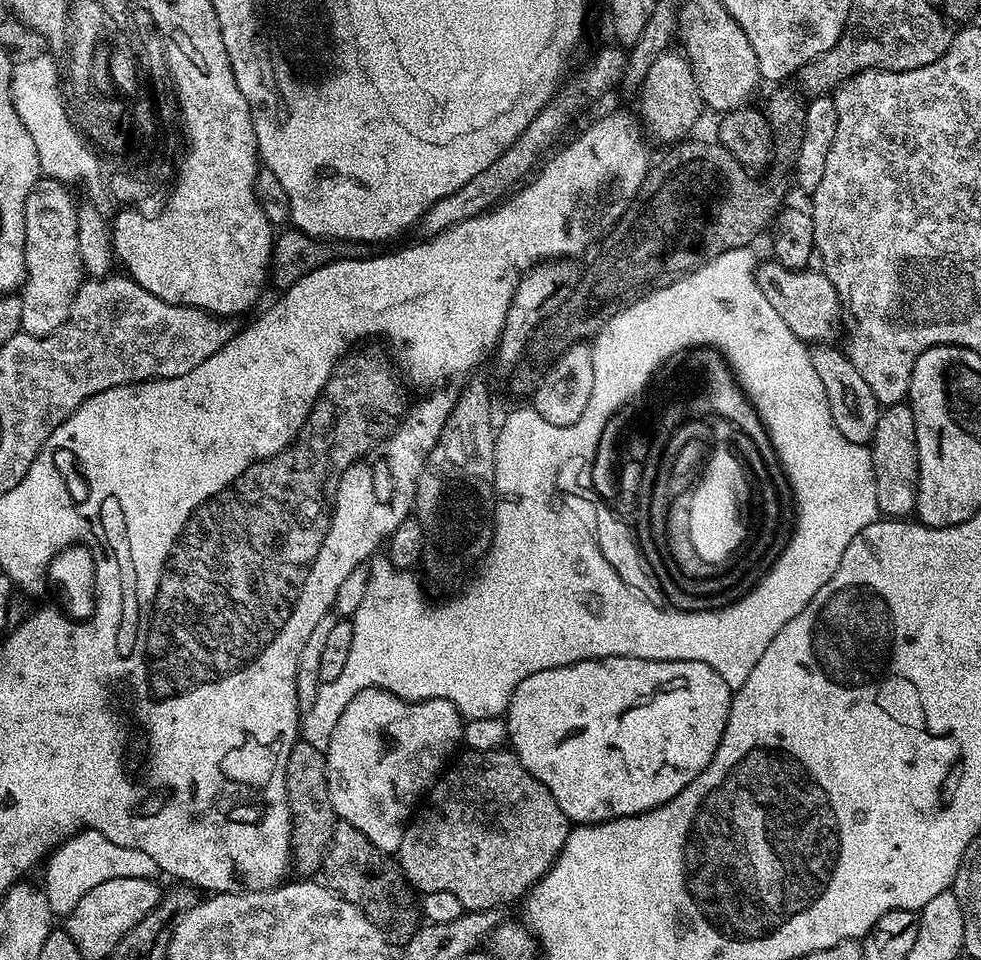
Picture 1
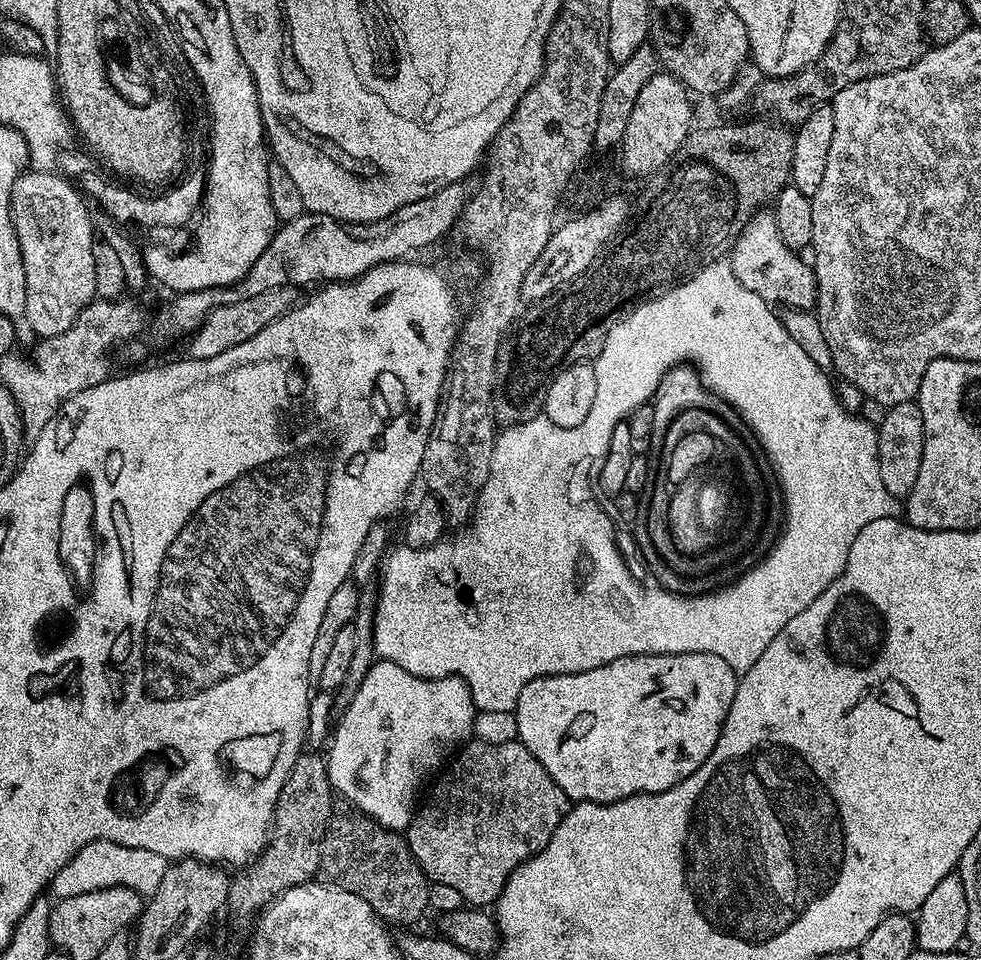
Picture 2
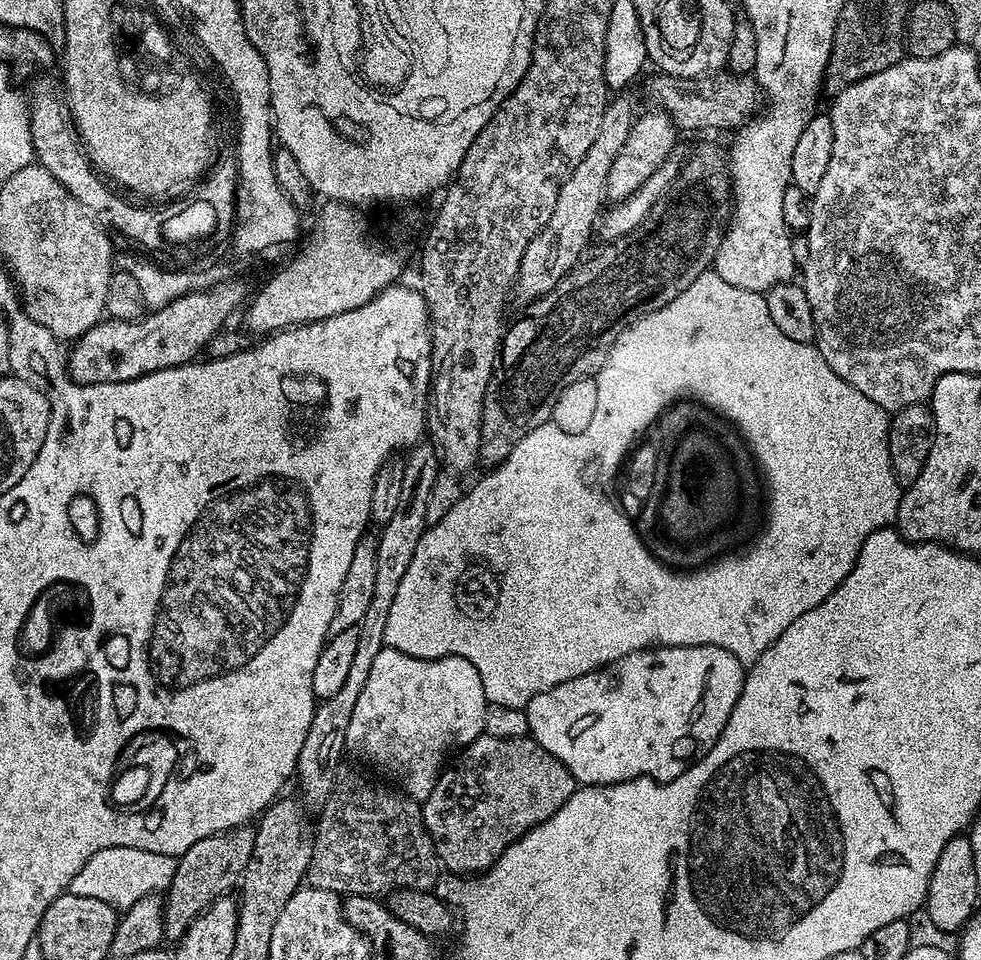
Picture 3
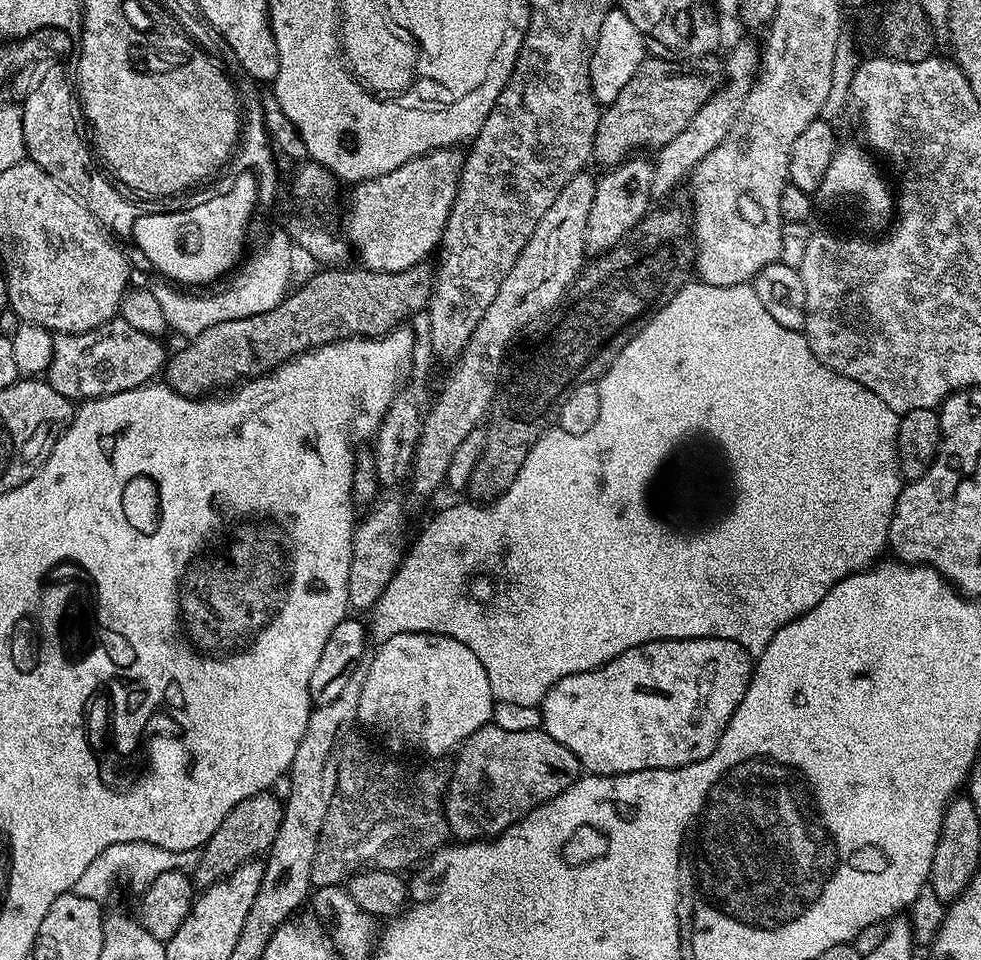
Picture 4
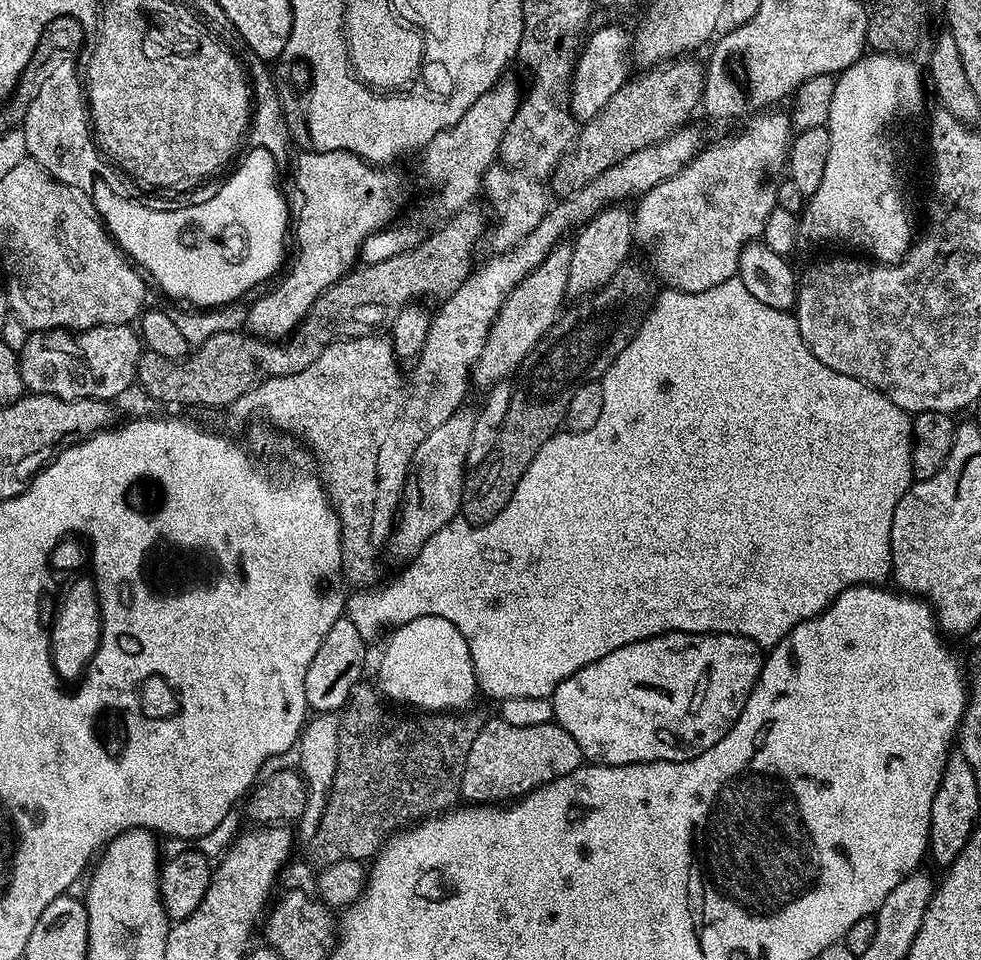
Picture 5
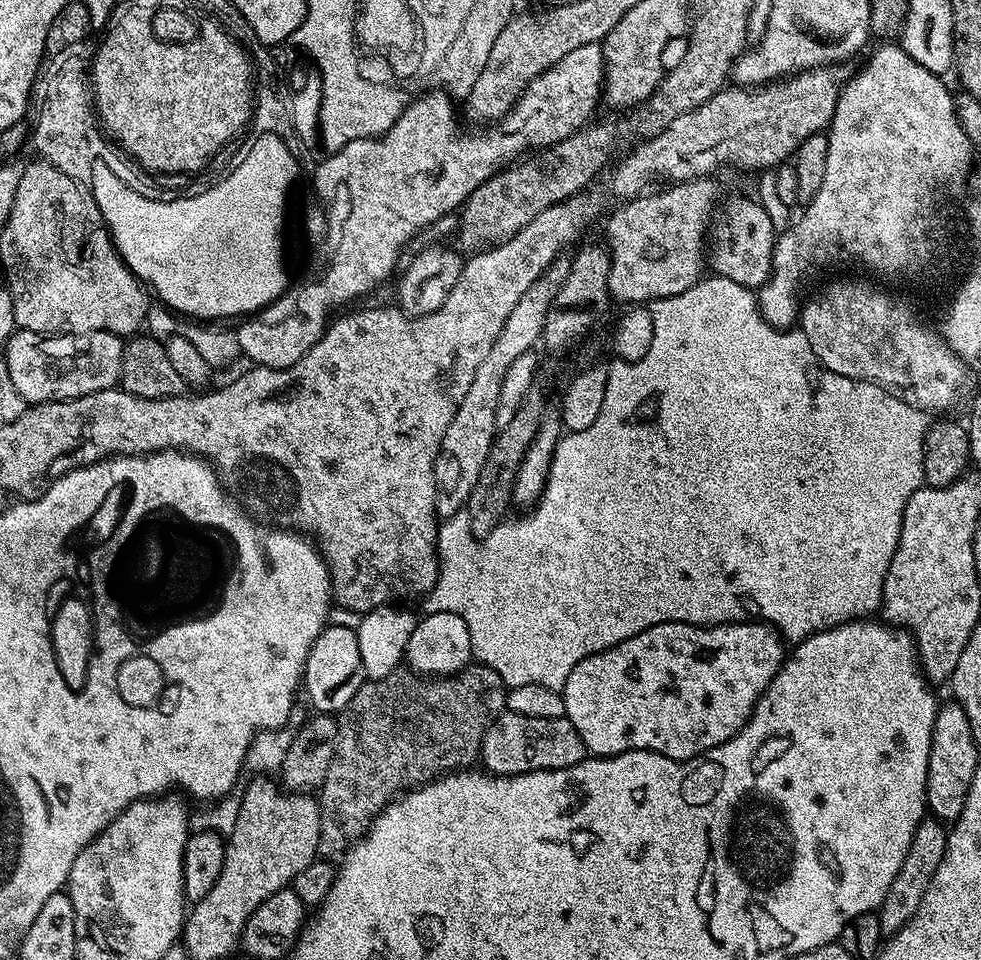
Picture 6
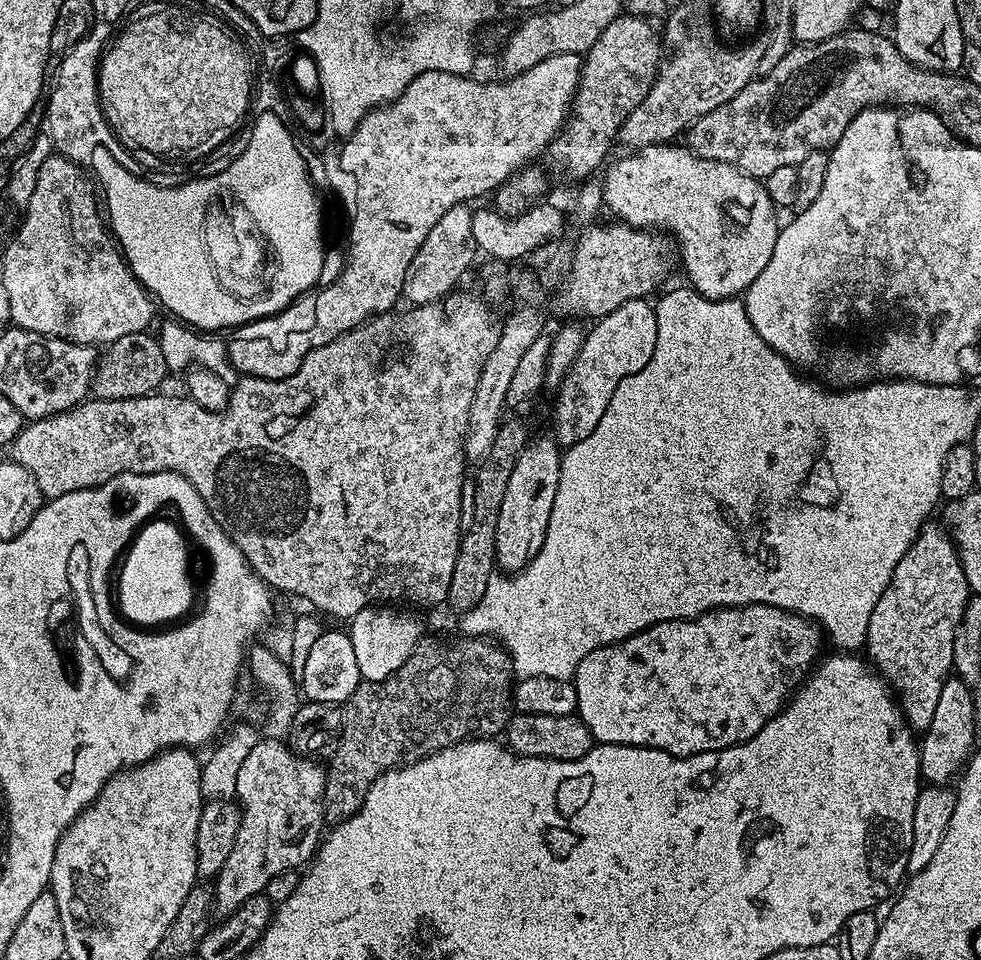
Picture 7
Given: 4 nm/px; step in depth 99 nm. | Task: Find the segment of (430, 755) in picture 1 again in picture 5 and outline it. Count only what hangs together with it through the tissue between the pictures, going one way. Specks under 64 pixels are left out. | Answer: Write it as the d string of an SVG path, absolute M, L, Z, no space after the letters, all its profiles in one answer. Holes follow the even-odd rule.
M427 616L414 618L414 622L406 622L391 629L388 641L384 644L384 653L380 656L380 665L376 668L376 680L379 691L389 701L397 700L400 704L409 704L409 709L423 710L428 714L452 714L464 710L475 696L478 696L476 671L470 658L470 646L466 646L466 638L454 626L454 622L446 622L446 618Z

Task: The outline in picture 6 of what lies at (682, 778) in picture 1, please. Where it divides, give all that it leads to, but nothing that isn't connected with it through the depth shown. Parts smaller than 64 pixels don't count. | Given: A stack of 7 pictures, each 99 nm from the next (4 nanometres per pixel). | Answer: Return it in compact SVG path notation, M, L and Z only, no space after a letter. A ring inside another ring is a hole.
M681 620L662 622L590 658L582 658L570 670L562 689L564 714L592 756L646 750L671 760L693 760L738 735L752 717L760 695L778 674L785 655L786 644L780 633L764 622L711 626L684 624Z

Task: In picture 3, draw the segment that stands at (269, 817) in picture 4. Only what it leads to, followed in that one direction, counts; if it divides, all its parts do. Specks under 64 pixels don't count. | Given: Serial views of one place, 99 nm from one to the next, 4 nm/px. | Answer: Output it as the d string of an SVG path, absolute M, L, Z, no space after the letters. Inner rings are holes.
M252 826L231 828L219 836L202 838L179 857L174 878L164 896L164 940L178 942L186 930L206 911L219 896L227 896L239 885L240 878L250 862L256 829Z

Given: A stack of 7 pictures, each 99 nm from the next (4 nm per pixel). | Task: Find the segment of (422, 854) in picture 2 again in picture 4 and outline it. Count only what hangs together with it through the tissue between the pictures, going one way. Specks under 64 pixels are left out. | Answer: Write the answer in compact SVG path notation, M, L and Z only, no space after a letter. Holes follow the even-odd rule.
M489 722L470 734L455 756L456 765L450 768L448 787L444 790L444 817L449 833L460 842L485 841L500 835L538 806L550 802L550 798L565 792L582 775L578 758L574 758L574 754L562 746L562 742L550 738L543 727L534 730L502 730L502 726Z

